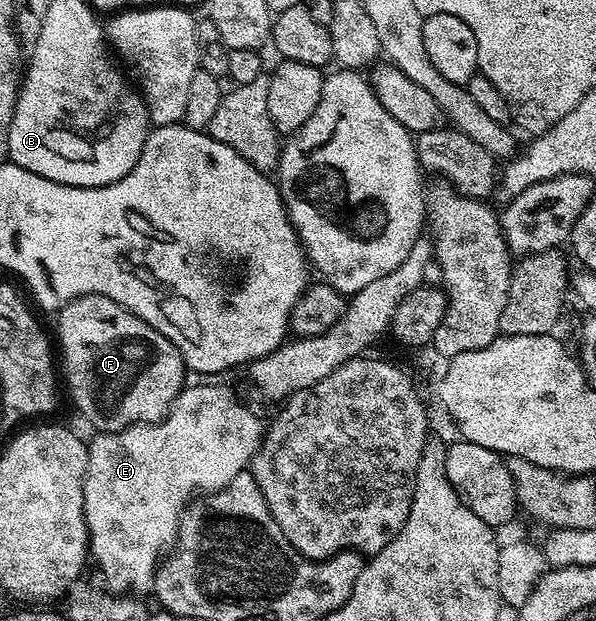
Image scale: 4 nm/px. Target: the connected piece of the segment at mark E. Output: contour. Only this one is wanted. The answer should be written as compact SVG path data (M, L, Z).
M199 381L196 387L184 386L179 396L173 401L173 405L167 411L164 419L155 423L135 423L120 431L104 431L96 434L95 440L87 443L87 468L83 478L83 512L87 522L87 534L89 536L89 555L97 566L103 567L102 586L112 593L143 593L150 592L155 585L155 573L159 570L161 560L174 548L176 539L179 538L179 518L192 499L200 493L219 491L233 477L244 474L248 470L251 458L255 450L263 441L265 423L262 423L233 392L227 387L218 387L215 381Z

